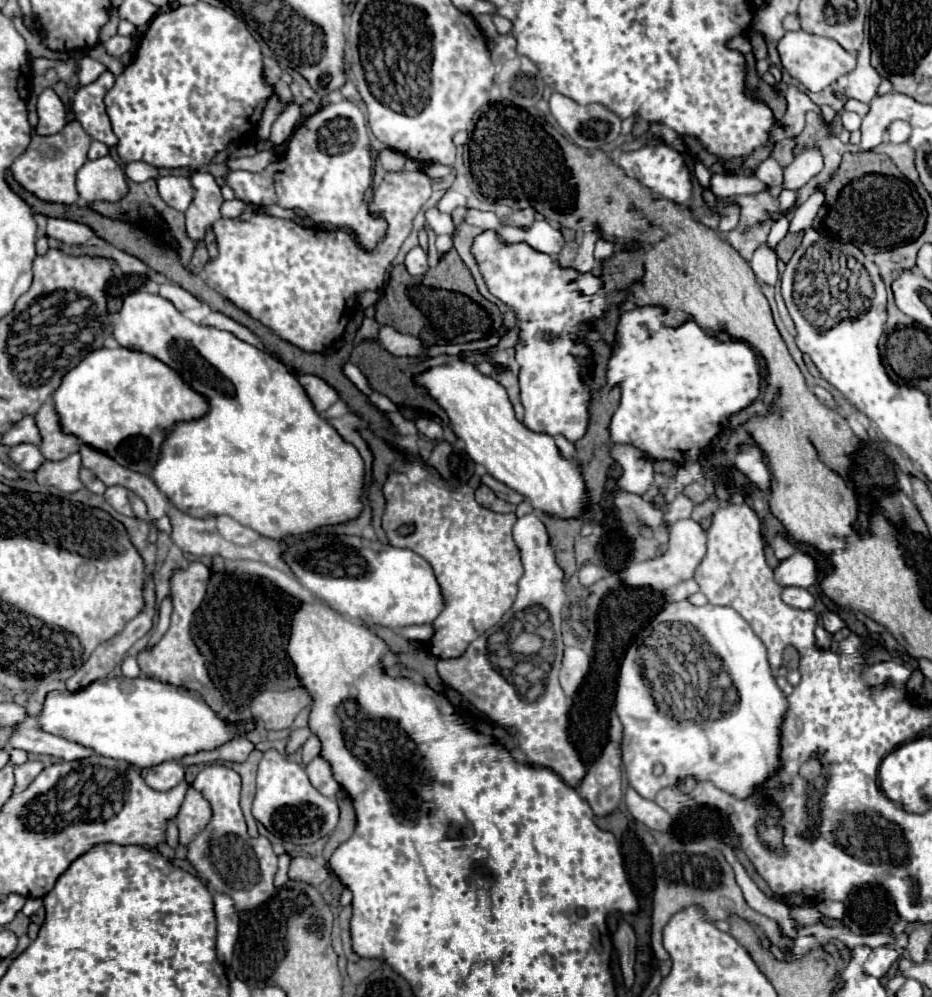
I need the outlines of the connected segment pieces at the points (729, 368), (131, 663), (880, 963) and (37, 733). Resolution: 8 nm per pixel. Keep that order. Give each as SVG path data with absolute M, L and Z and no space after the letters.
M662 308L628 310L620 318L616 338L616 348L608 362L608 384L620 384L622 398L610 422L610 438L614 444L638 446L654 460L698 460L708 450L710 440L722 432L722 422L752 404L760 392L752 348L746 342L720 342L714 336L706 336L690 318L680 328L668 328L662 324Z
M128 656L128 658L124 658L124 662L122 662L122 674L124 676L128 676L128 678L136 678L136 676L144 676L142 672L140 672L140 668L138 668L138 664L136 664L136 658L132 658L132 656Z
M892 946L874 948L872 954L870 954L870 958L866 960L866 972L870 972L876 978L882 978L896 960L898 960L896 948L892 948Z
M22 726L18 732L12 734L10 738L10 746L14 748L22 748L26 752L32 754L50 754L50 756L60 756L62 760L82 760L94 754L92 748L74 744L62 736L54 736L48 734L40 728L28 728Z

